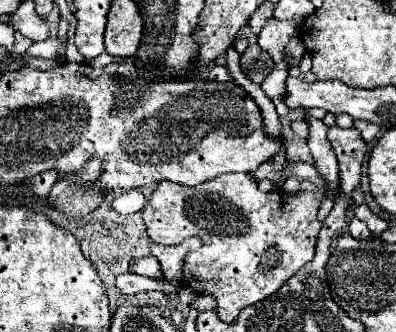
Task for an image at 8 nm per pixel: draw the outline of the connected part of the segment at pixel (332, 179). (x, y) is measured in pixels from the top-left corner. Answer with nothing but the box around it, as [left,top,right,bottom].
[305,117,339,189]

